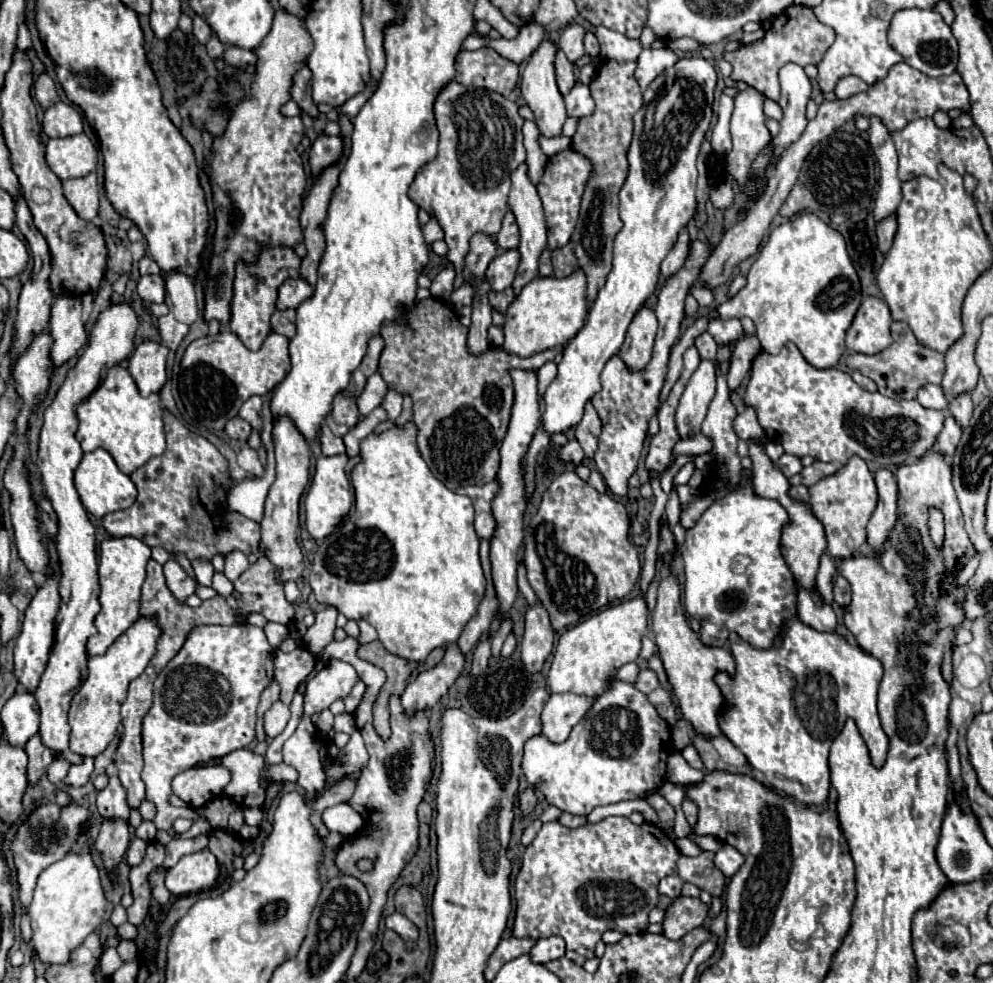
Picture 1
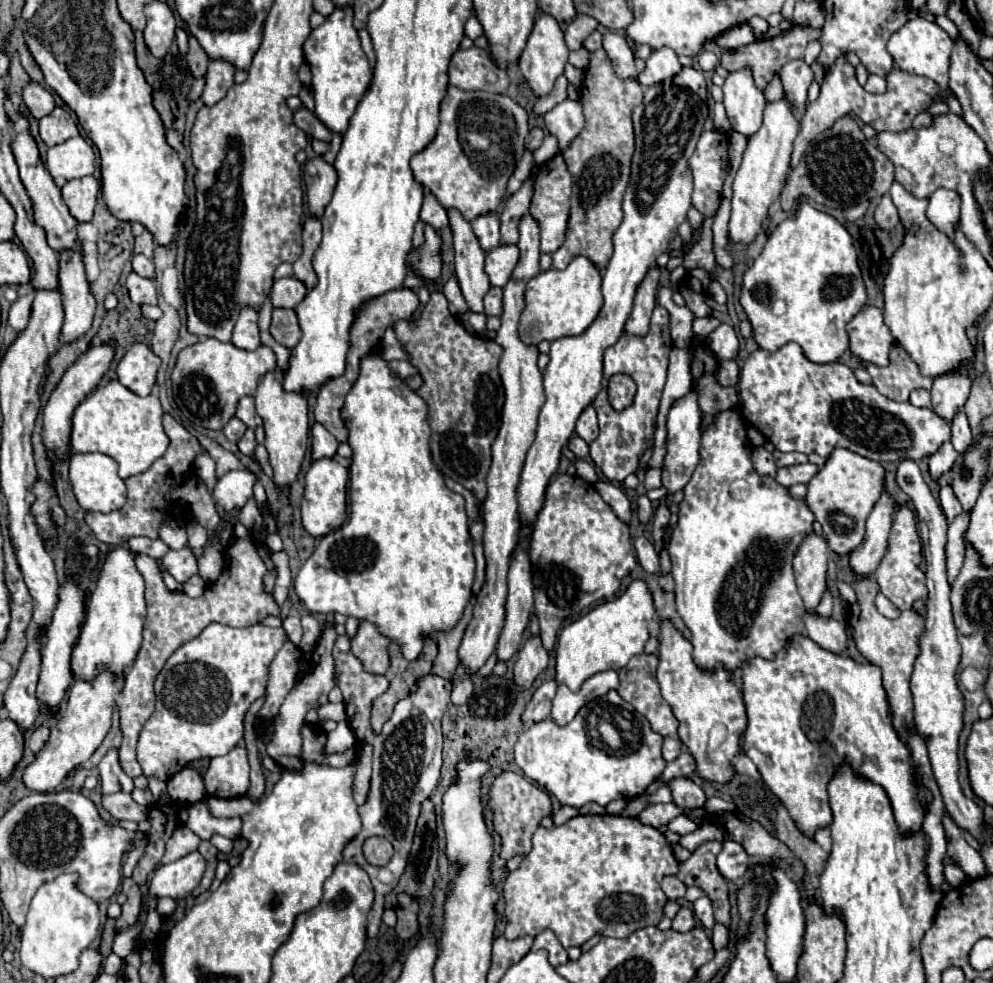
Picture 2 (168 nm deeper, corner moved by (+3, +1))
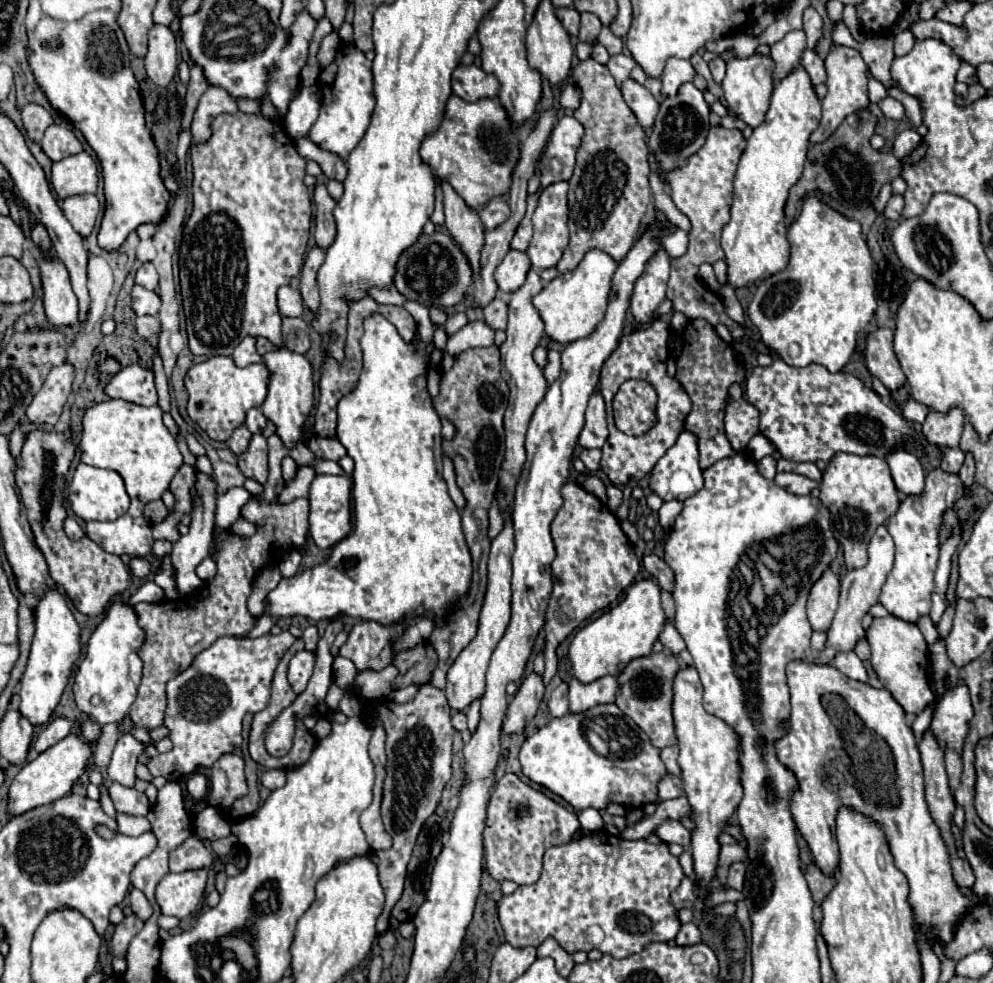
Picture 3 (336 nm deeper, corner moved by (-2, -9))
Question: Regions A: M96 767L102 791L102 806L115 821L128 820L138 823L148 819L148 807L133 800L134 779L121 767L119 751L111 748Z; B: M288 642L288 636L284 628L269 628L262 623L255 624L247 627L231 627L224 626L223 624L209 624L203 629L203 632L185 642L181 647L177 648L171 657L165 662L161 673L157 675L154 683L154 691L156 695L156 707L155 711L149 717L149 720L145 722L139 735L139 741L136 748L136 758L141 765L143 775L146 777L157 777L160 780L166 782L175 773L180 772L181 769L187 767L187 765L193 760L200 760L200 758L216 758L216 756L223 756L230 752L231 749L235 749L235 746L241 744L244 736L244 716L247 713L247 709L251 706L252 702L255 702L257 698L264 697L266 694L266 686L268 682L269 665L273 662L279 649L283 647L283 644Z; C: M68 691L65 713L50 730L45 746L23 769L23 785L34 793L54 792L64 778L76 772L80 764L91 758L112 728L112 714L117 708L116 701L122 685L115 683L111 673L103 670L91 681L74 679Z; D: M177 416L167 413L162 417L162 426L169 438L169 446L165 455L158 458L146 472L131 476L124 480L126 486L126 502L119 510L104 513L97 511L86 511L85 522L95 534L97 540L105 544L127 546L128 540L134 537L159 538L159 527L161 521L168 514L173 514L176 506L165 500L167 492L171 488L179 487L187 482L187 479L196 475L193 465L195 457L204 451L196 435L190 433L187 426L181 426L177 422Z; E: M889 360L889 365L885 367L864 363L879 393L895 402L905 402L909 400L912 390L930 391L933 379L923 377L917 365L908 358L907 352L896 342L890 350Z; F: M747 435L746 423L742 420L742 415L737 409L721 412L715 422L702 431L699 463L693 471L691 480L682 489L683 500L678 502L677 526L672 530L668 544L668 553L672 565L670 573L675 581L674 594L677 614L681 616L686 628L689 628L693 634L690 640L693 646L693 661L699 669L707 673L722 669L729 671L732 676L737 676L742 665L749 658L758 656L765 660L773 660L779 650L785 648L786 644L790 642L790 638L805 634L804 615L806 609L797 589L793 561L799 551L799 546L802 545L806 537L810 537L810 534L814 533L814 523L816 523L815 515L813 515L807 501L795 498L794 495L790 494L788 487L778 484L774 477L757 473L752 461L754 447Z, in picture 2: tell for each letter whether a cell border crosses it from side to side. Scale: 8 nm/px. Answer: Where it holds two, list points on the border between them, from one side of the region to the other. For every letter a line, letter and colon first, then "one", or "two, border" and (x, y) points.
A: two, border (130, 793), (127, 791), (115, 791), (103, 795)
B: one
C: one
D: one
E: one
F: one

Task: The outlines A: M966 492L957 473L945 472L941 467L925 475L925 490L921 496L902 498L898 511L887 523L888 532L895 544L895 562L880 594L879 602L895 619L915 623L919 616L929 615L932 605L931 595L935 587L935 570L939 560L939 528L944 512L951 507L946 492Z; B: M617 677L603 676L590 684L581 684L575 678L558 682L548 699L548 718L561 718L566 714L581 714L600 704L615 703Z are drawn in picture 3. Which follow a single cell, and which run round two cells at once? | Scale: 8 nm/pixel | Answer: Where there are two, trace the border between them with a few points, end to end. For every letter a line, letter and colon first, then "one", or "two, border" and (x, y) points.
A: one
B: two, border (567, 682), (566, 697), (569, 712)

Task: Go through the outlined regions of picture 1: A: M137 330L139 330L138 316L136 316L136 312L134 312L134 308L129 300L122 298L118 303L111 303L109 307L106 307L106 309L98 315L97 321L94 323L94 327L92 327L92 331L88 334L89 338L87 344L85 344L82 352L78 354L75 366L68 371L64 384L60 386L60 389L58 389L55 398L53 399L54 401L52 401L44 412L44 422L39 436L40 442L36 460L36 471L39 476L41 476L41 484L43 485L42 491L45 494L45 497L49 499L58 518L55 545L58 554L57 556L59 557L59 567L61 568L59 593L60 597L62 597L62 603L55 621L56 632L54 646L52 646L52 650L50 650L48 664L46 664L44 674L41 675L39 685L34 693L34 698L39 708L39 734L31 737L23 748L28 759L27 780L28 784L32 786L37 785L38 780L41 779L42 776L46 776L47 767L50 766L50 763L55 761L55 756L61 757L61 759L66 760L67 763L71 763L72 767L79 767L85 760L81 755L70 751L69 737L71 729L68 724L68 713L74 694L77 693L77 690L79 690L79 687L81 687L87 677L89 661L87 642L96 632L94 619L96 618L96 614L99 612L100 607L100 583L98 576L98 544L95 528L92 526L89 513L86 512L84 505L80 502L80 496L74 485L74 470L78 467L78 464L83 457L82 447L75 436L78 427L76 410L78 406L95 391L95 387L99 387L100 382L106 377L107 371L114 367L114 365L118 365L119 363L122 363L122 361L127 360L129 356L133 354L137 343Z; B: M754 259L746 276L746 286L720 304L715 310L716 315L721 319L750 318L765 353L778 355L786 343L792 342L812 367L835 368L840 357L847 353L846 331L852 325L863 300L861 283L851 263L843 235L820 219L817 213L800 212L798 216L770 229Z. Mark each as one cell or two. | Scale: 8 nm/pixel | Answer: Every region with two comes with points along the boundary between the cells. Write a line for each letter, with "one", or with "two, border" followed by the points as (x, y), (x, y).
A: two, border (39, 733), (41, 741), (55, 755)
B: one

